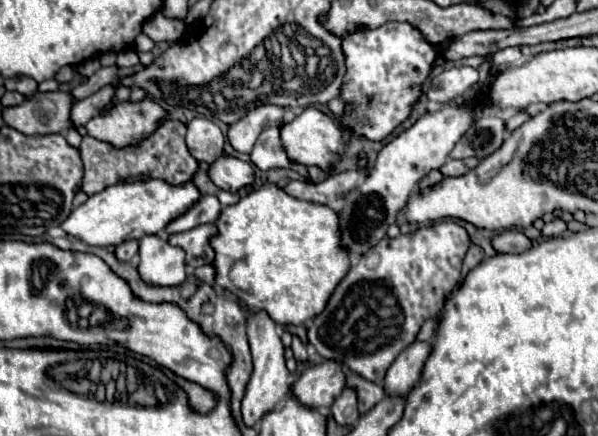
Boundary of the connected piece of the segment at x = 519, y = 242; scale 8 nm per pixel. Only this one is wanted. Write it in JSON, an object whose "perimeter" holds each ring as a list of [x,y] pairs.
{"perimeter":[[[509,229],[493,239],[493,247],[497,253],[523,253],[531,247],[531,239],[517,229]]]}

